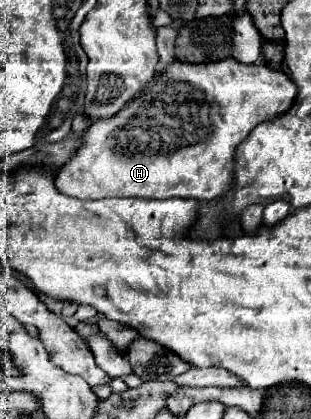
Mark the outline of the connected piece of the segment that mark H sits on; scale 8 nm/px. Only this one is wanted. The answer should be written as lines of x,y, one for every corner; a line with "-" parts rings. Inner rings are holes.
235,58
191,64
173,60
155,78
151,90
127,102
117,114
93,122
81,138
75,154
57,170
55,186
79,200
101,198
193,198
207,202
225,194
233,184
235,148
249,132
285,110
295,100
295,84
279,72
259,64
243,64

